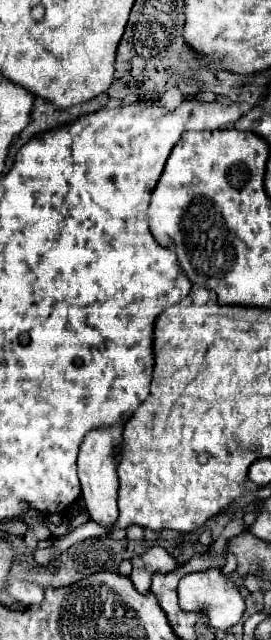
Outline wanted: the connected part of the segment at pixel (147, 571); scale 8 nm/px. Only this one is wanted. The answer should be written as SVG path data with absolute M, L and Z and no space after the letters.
M153 547L145 555L133 557L131 563L133 563L133 571L131 571L129 579L133 581L133 587L143 595L149 593L151 577L155 573L169 573L177 567L175 559L163 547Z

